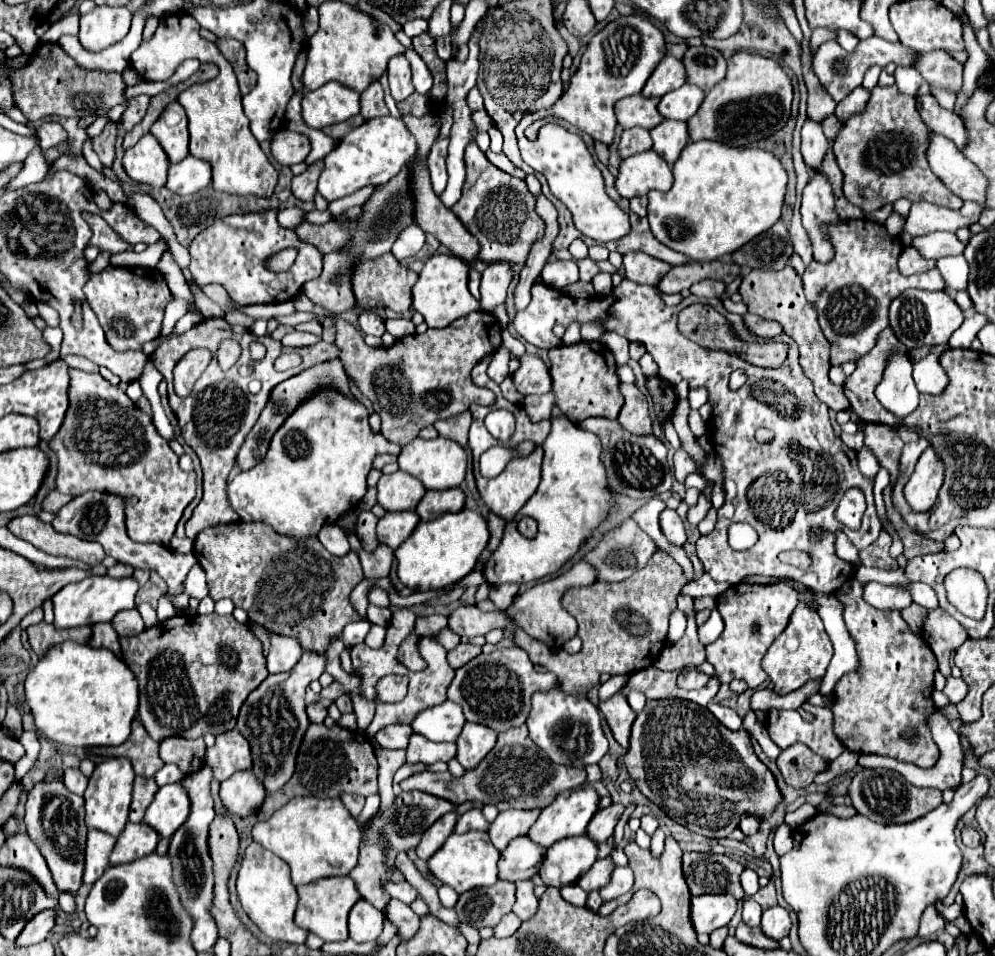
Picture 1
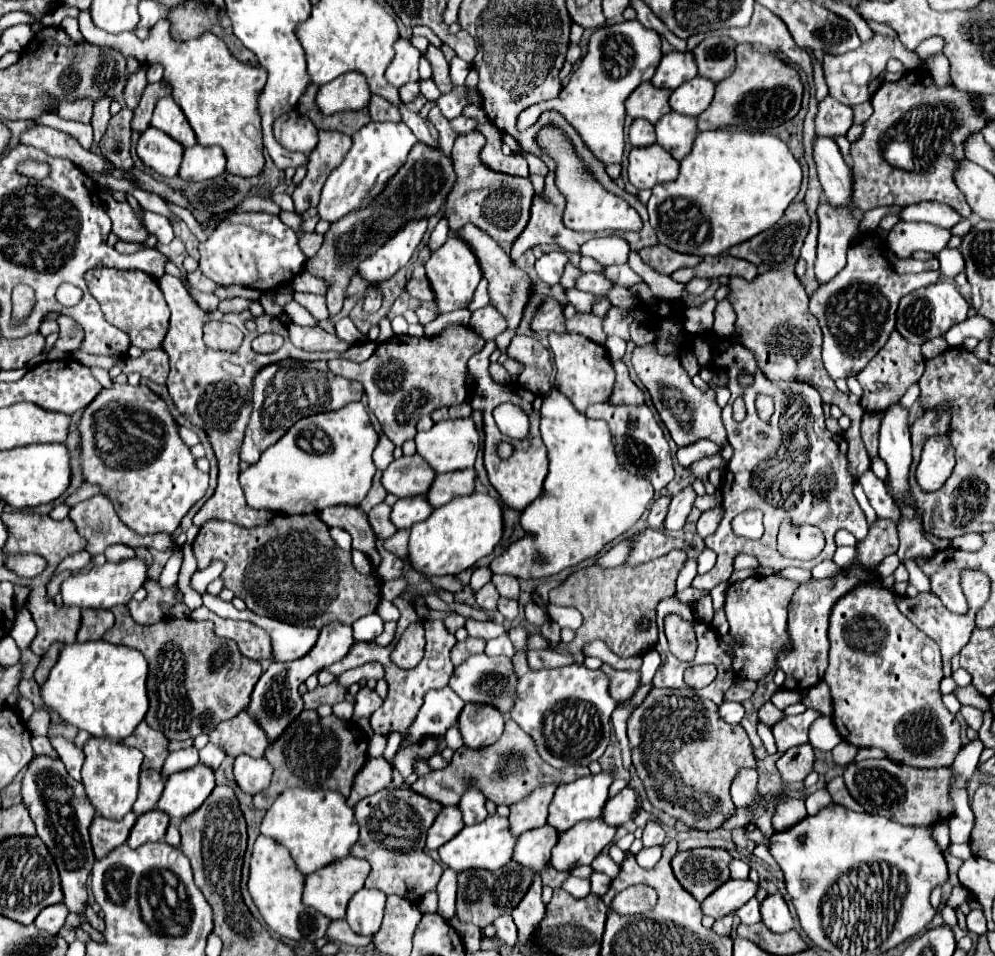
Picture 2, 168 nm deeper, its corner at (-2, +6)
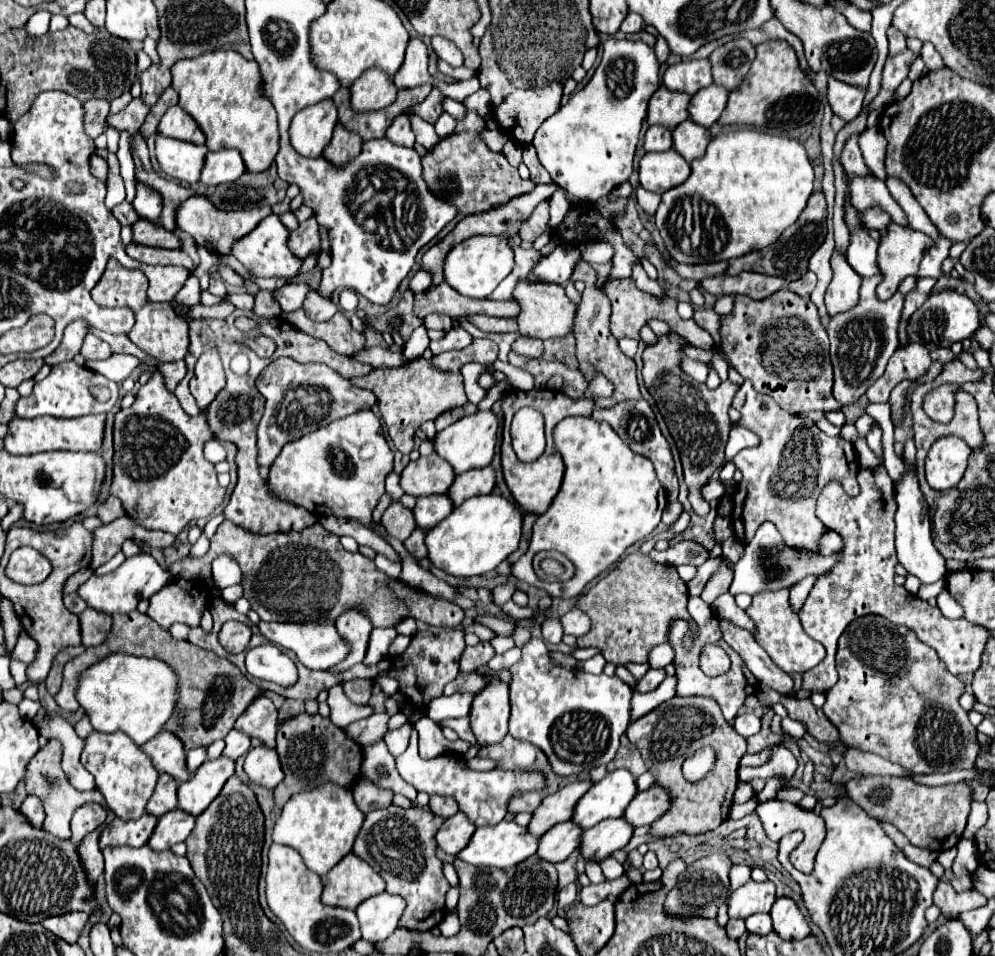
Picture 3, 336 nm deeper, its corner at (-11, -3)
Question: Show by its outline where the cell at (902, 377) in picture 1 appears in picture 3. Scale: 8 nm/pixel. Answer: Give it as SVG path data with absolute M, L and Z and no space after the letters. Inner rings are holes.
M901 457L905 465L905 473L899 481L895 481L895 501L897 501L897 513L895 513L895 523L897 523L897 559L899 563L915 577L921 579L921 583L935 583L947 575L945 569L945 557L937 551L933 545L931 537L931 517L929 517L929 505L919 489L917 481L917 467L909 465L905 457Z

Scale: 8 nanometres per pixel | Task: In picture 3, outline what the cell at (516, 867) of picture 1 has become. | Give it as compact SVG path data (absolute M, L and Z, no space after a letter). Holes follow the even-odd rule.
M571 821L551 827L543 837L539 837L537 857L543 857L543 861L551 863L565 861L577 849L581 833L583 831Z

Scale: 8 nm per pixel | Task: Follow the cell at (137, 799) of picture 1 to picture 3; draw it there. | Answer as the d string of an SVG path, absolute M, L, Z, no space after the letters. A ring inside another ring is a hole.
M163 773L163 775L159 775L155 793L151 795L151 799L147 803L147 813L161 817L173 809L177 809L177 783L171 775Z

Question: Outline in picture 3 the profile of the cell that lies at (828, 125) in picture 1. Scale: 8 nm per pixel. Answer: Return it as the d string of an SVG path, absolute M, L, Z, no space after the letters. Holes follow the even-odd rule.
M855 175L851 179L851 205L861 211L871 209L871 207L881 207L893 217L895 223L907 225L905 213L897 205L897 201L891 197L885 181L873 175Z

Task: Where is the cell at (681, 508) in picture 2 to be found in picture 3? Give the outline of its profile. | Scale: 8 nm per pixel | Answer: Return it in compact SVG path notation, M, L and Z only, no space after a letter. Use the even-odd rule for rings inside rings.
M711 479L711 481L703 487L703 497L705 497L707 501L719 499L723 493L725 493L725 489L723 489L723 485L721 485L719 479Z

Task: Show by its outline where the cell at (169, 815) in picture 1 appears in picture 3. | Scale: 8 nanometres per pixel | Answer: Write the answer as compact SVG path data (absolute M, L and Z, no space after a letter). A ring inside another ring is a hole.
M225 757L205 761L189 781L179 785L179 809L193 817L201 815L233 775L233 769L235 763Z

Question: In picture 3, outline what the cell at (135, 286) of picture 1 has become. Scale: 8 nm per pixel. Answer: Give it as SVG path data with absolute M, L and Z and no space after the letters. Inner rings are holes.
M115 259L107 263L107 269L99 283L93 287L91 297L101 307L129 307L135 315L135 325L129 333L129 339L143 349L149 357L157 363L165 361L179 361L185 357L189 337L187 337L187 323L175 315L171 303L153 303L147 297L147 277L139 269L125 269Z

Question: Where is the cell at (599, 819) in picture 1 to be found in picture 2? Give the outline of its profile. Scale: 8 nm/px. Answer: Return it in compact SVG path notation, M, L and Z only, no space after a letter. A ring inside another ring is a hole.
M626 786L622 792L618 792L614 798L606 802L606 808L602 816L608 820L606 824L610 826L622 826L628 820L634 820L634 816L640 810L640 798L638 792L630 786Z

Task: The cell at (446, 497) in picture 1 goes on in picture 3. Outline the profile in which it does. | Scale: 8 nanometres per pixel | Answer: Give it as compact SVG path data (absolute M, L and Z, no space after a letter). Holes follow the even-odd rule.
M491 467L471 469L471 471L461 473L461 475L455 477L455 481L453 481L451 489L447 491L447 495L453 501L453 505L459 507L469 497L491 493L493 485L495 485L495 473L493 473Z

